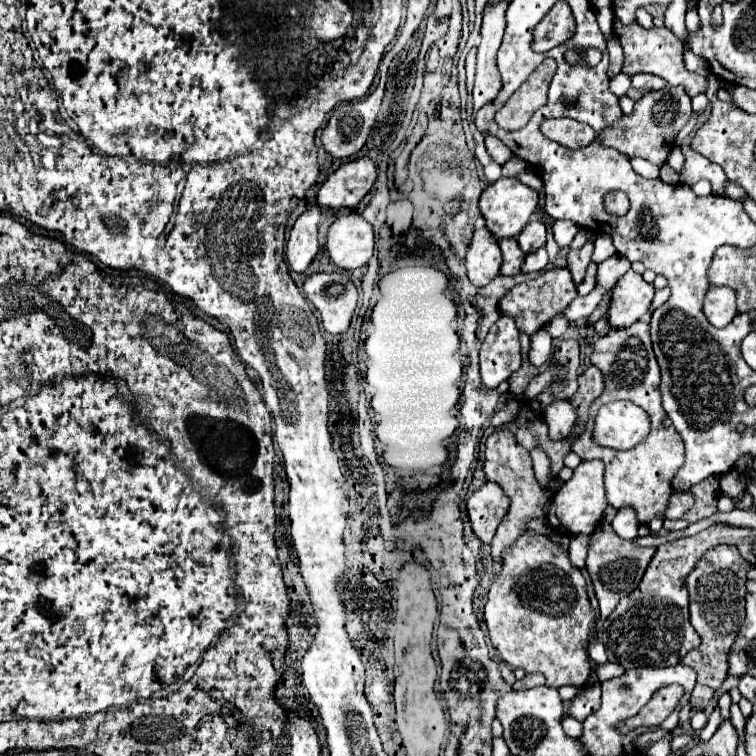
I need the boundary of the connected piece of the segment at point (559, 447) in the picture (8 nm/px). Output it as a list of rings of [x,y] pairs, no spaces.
[[[547,439],[541,445],[541,449],[551,459],[551,477],[557,477],[557,473],[563,469],[563,459],[569,453],[569,439],[563,439],[563,441],[551,441],[551,439]]]

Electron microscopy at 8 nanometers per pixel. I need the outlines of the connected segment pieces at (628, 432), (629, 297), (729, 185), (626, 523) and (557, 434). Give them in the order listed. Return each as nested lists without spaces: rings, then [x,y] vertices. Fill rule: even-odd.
[[[615,401],[597,411],[593,439],[597,445],[601,443],[613,449],[631,449],[647,437],[647,431],[649,423],[641,407],[627,401]]]
[[[621,277],[615,287],[611,289],[611,303],[607,311],[607,321],[611,329],[623,329],[639,321],[651,301],[655,289],[653,285],[645,283],[643,277]]]
[[[727,180],[726,185],[725,185],[725,196],[732,200],[739,201],[747,197],[748,194],[743,188]]]
[[[623,507],[615,519],[613,519],[613,529],[615,533],[621,537],[621,539],[635,539],[637,537],[637,527],[639,527],[639,521],[635,519],[635,511],[631,511],[629,507]]]
[[[563,399],[563,401],[551,403],[543,411],[543,419],[545,419],[547,427],[549,427],[551,439],[563,439],[575,427],[577,415],[575,415],[575,407],[571,407],[569,399]]]

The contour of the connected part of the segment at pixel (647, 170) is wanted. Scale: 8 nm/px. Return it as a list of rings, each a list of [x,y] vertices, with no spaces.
[[[641,157],[631,159],[631,163],[633,163],[635,173],[639,173],[641,177],[645,177],[645,179],[657,179],[659,177],[659,171],[661,171],[659,165],[653,165],[653,163],[649,163],[649,161],[641,159]]]

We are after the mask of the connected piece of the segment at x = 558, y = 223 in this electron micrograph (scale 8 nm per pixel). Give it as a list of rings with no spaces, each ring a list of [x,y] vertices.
[[[555,219],[553,221],[553,235],[559,247],[569,247],[569,243],[573,241],[575,233],[579,231],[579,225],[567,221],[567,219]]]

